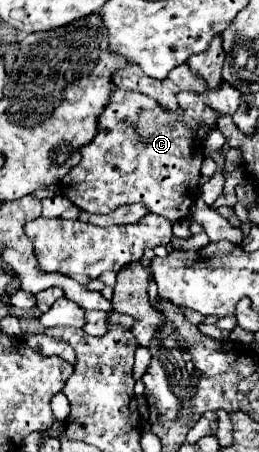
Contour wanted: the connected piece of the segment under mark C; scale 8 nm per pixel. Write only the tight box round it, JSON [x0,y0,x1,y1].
[59,90,215,222]

